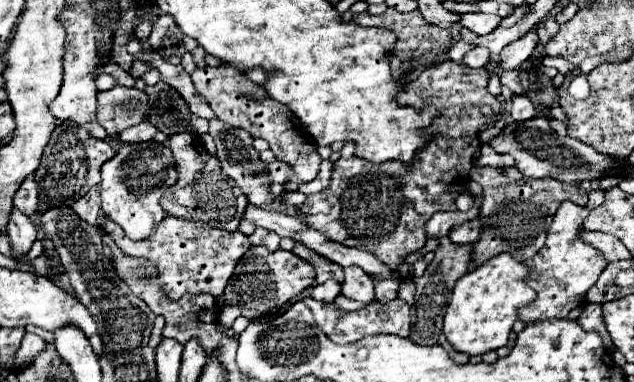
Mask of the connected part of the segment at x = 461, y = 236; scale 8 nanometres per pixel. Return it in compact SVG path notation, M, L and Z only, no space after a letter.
M471 220L469 224L461 224L457 228L453 228L453 232L449 232L449 240L453 244L475 244L479 240L481 234L481 222L479 220Z

